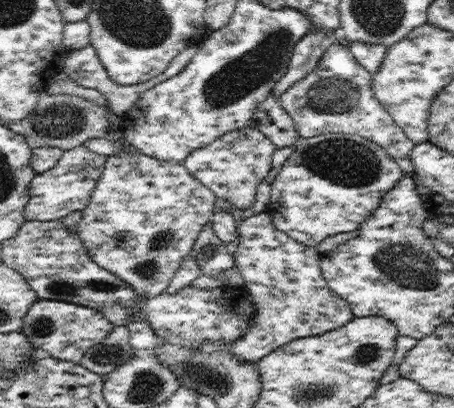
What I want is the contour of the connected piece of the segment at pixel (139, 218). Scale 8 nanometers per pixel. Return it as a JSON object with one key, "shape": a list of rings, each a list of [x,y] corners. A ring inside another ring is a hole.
{"shape":[[[138,149],[116,151],[106,159],[90,202],[81,211],[76,231],[96,264],[127,282],[139,296],[156,296],[167,290],[181,261],[190,255],[200,231],[211,223],[216,201],[212,190],[190,174],[183,164],[152,158]]]}

